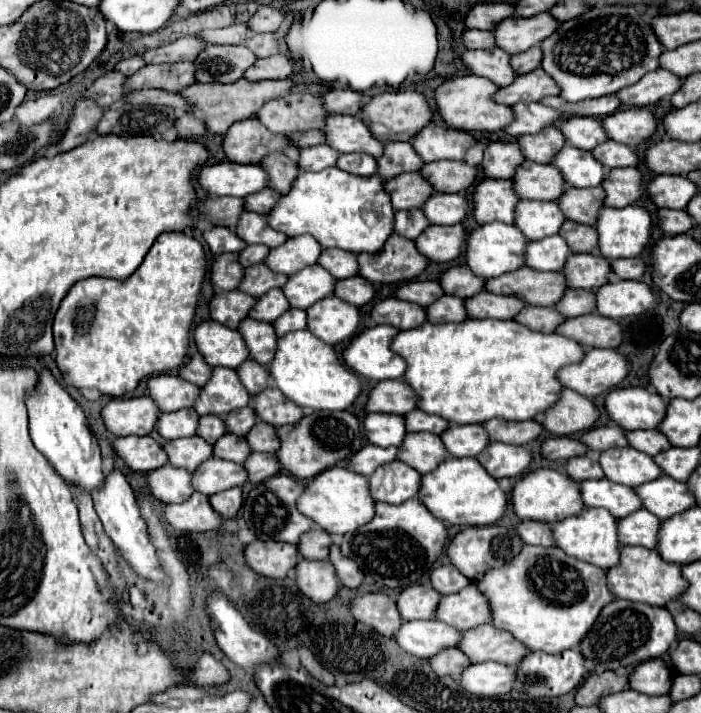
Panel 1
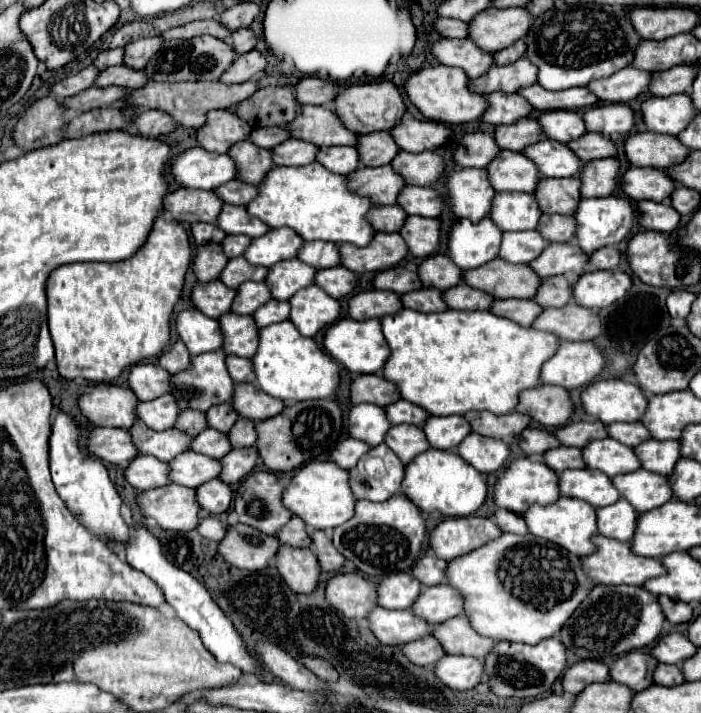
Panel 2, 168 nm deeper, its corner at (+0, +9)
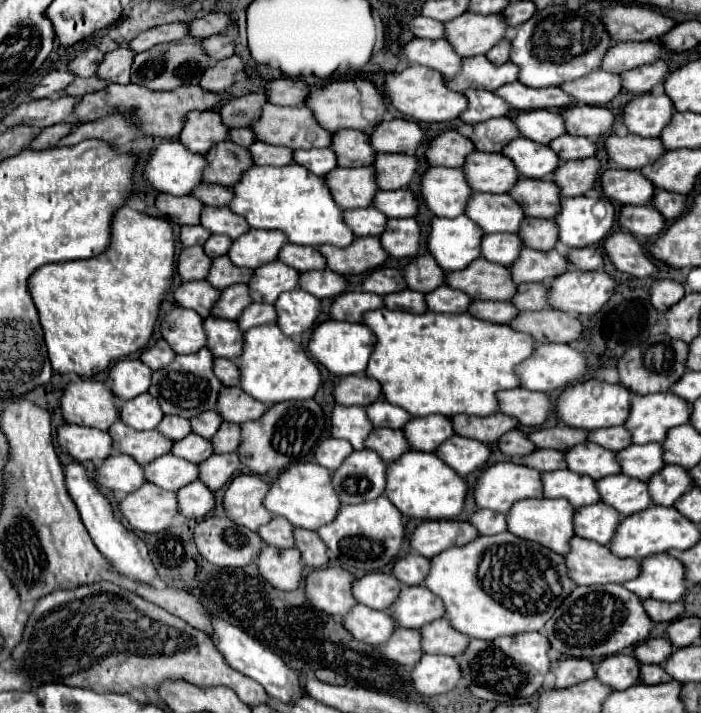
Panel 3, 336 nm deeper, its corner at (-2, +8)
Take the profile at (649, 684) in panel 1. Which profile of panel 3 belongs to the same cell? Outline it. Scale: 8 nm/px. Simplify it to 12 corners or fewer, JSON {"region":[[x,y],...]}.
{"region":[[615,654],[599,662],[595,678],[613,690],[639,684],[639,662]]}

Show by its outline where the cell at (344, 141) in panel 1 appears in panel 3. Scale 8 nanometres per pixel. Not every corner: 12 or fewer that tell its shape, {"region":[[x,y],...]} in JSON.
{"region":[[265,104],[249,124],[273,146],[327,148],[331,134],[305,106]]}

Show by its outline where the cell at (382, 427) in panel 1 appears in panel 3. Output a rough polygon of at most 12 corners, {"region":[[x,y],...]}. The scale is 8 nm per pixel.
{"region":[[333,406],[331,436],[363,450],[373,430],[361,406]]}

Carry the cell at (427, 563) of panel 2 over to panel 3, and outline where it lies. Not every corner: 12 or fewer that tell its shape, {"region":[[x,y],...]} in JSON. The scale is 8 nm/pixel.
{"region":[[421,554],[397,558],[391,574],[407,586],[427,576]]}

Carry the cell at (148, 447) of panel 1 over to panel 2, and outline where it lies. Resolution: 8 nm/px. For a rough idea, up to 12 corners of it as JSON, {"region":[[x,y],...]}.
{"region":[[97,427],[89,453],[125,467],[139,455],[129,429]]}

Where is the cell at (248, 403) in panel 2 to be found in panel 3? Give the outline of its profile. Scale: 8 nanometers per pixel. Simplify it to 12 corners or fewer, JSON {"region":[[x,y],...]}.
{"region":[[221,388],[215,410],[243,424],[267,408],[239,388]]}

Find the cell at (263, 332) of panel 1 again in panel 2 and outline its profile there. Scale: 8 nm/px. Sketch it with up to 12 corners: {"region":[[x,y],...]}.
{"region":[[251,315],[219,317],[225,353],[253,357],[259,327]]}

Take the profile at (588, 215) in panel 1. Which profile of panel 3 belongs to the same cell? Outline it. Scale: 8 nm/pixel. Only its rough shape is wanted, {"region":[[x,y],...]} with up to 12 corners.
{"region":[[521,176],[507,194],[525,216],[555,218],[559,188]]}

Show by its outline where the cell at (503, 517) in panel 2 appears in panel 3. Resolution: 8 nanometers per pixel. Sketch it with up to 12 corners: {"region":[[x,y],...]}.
{"region":[[477,510],[469,524],[481,536],[507,530],[503,514]]}

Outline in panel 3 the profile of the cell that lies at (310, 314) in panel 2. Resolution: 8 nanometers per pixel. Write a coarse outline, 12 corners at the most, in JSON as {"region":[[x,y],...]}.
{"region":[[297,288],[273,306],[283,334],[299,336],[315,324],[321,302]]}

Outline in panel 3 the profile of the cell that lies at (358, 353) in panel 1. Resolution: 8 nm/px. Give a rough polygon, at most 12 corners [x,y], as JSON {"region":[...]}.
{"region":[[325,320],[307,350],[331,374],[363,374],[375,334]]}

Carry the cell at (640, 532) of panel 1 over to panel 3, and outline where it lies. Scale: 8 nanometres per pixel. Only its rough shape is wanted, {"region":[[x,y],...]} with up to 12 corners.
{"region":[[603,502],[573,514],[575,534],[607,544],[621,516]]}

